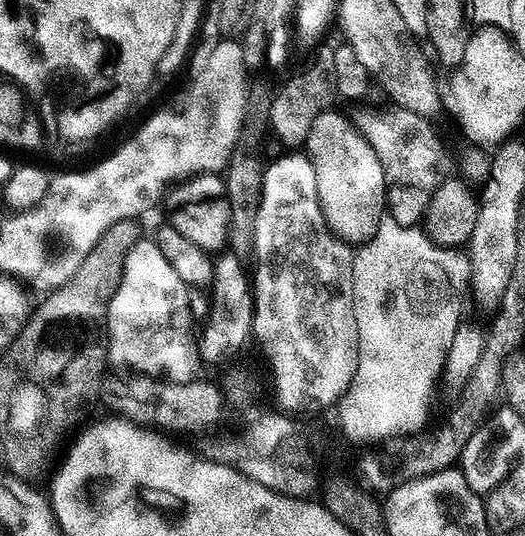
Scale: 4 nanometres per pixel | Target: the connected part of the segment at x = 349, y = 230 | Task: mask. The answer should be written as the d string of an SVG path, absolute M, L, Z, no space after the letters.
M330 110L315 118L303 152L313 167L312 182L324 227L338 241L346 240L352 246L360 246L377 233L377 225L383 220L381 207L384 209L387 204L384 170L375 150L366 140L358 139L357 148L349 145L349 126L335 112Z

